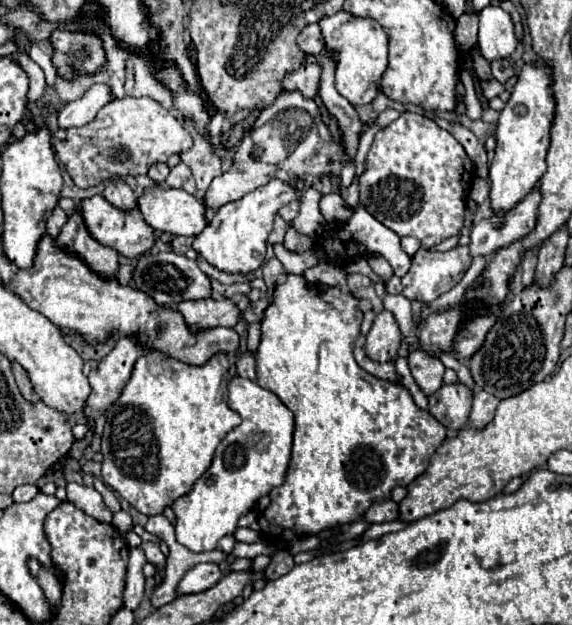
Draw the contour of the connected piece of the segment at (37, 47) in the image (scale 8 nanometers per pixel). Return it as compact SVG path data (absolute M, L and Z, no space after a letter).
M32 42L30 44L29 56L42 68L45 75L46 84L53 87L57 78L57 73L56 68L54 68L51 61L52 48L50 43Z

